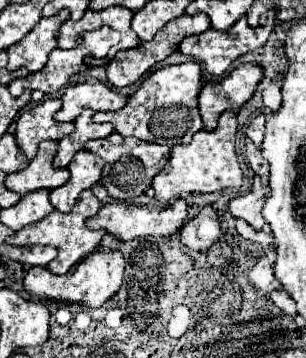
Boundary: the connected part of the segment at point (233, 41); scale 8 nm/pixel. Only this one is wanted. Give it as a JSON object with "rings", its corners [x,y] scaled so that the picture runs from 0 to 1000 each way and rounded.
{"rings":[[[791,45],[752,84],[732,84],[732,89],[712,89],[699,78],[647,95],[647,101],[614,101],[588,117],[588,145],[608,151],[608,156],[627,156],[641,173],[654,173],[680,207],[699,207],[699,212],[719,212],[739,201],[739,190],[784,156],[797,156],[804,145],[824,145],[837,134],[850,134],[869,112],[876,112],[876,95],[889,89],[895,78],[895,50],[889,50],[889,67],[869,67],[856,56],[856,67],[843,78],[817,78],[804,67],[804,45]]]}

